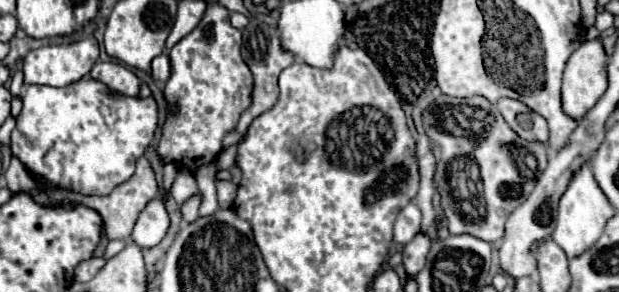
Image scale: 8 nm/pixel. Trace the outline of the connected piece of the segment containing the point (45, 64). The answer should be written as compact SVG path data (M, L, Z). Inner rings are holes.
M95 37L77 41L77 43L67 43L67 45L47 45L33 49L25 55L23 61L23 73L25 73L25 85L49 85L49 87L65 87L71 85L85 75L89 75L91 67L99 59L99 45Z

